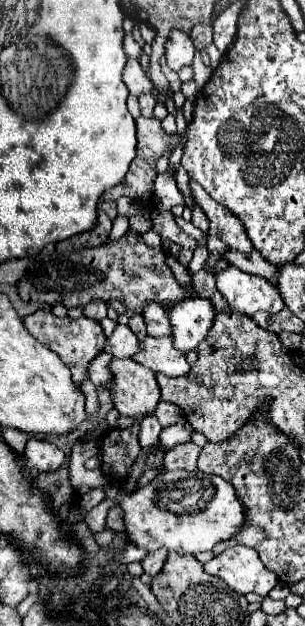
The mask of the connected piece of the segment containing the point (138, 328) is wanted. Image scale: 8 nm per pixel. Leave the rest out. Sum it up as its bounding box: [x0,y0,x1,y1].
[129,315,147,341]

